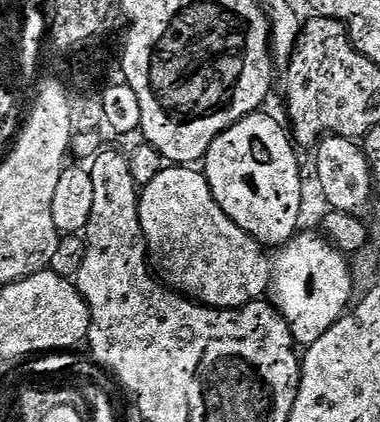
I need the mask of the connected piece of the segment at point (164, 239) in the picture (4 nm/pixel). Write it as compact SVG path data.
M166 166L163 172L158 172L150 181L146 184L146 189L143 187L141 189L139 198L139 220L140 226L143 228L143 234L146 240L146 247L148 249L149 255L154 256L158 259L158 264L160 267L166 271L166 276L171 285L179 293L185 294L190 300L195 301L201 305L206 305L210 308L242 308L245 304L252 304L255 300L259 299L263 295L262 288L269 289L272 284L272 264L268 259L266 261L266 256L264 253L263 245L259 244L254 237L248 235L246 231L240 226L236 226L236 222L232 222L232 218L228 218L228 214L224 214L224 210L216 202L216 198L212 194L212 190L208 186L205 175L197 167L194 166Z

